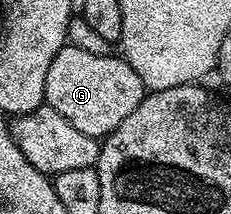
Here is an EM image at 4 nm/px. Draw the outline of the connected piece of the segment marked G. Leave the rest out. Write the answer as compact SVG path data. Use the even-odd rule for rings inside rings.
M65 46L54 54L54 62L50 62L50 70L46 70L46 90L44 104L58 110L70 126L82 130L82 134L103 138L109 136L134 110L138 110L138 102L142 102L146 89L142 78L134 74L127 59L113 54L89 54L87 50L78 50Z

